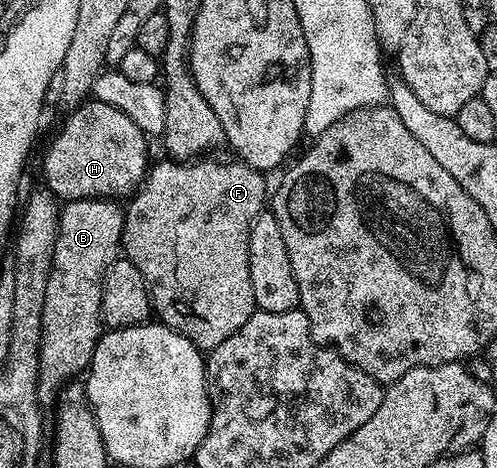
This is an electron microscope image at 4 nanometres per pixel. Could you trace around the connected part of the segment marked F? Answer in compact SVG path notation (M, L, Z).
M163 157L160 163L152 162L147 172L147 178L143 180L139 190L130 196L128 203L131 204L126 204L121 240L122 254L133 265L137 265L137 273L141 273L141 277L145 281L158 322L181 333L203 353L209 353L214 347L221 345L221 341L225 341L225 337L233 337L233 333L237 333L237 329L241 329L241 325L245 325L245 321L249 321L249 317L257 310L253 297L253 281L249 281L249 229L253 225L253 221L257 221L259 214L264 211L265 204L269 199L269 187L267 191L267 183L263 180L266 179L264 172L255 171L242 161L226 163L223 159L211 158L215 157L196 157L190 161L176 161L170 157Z

